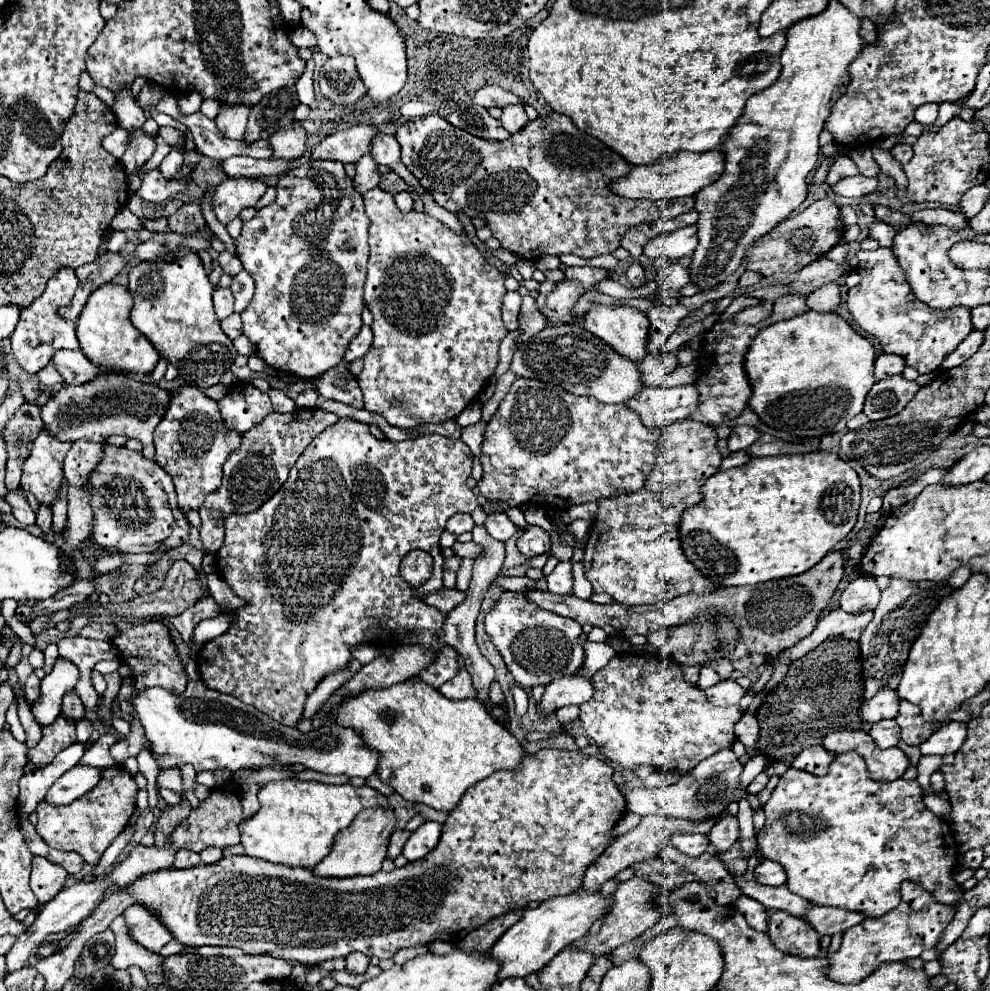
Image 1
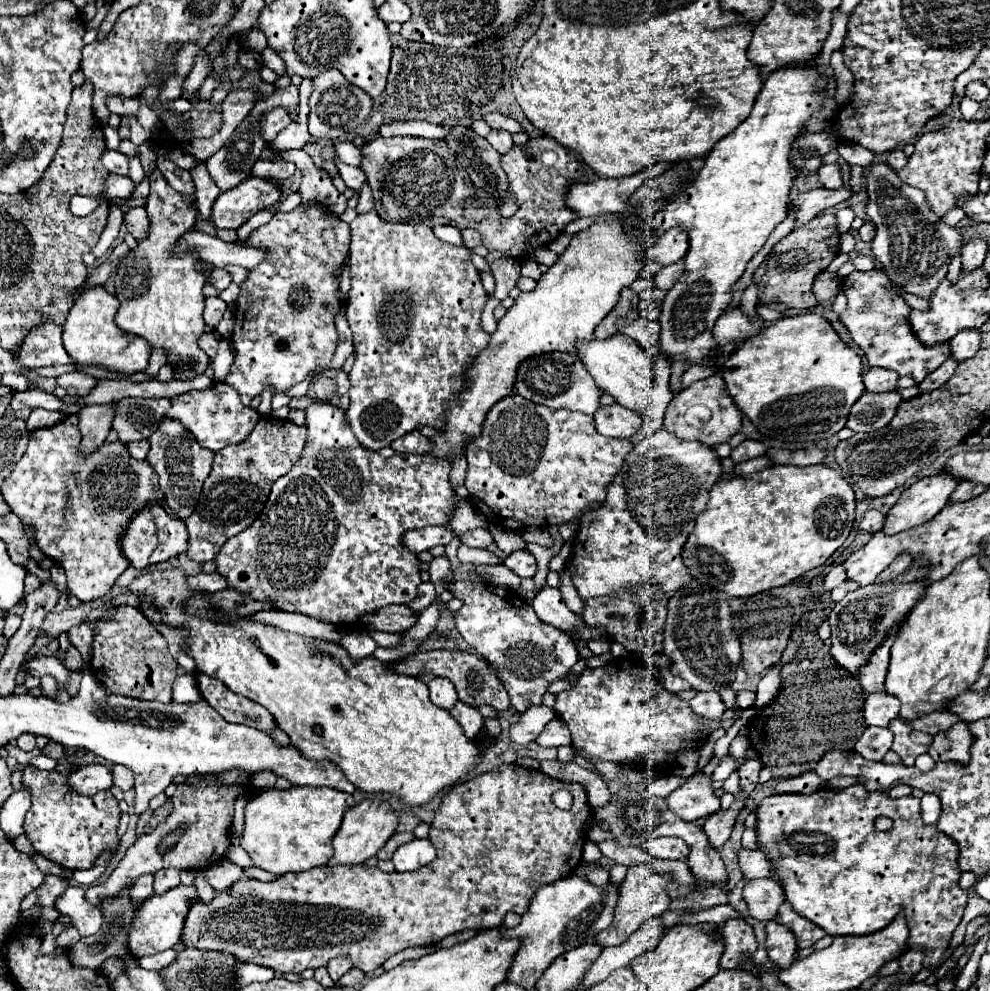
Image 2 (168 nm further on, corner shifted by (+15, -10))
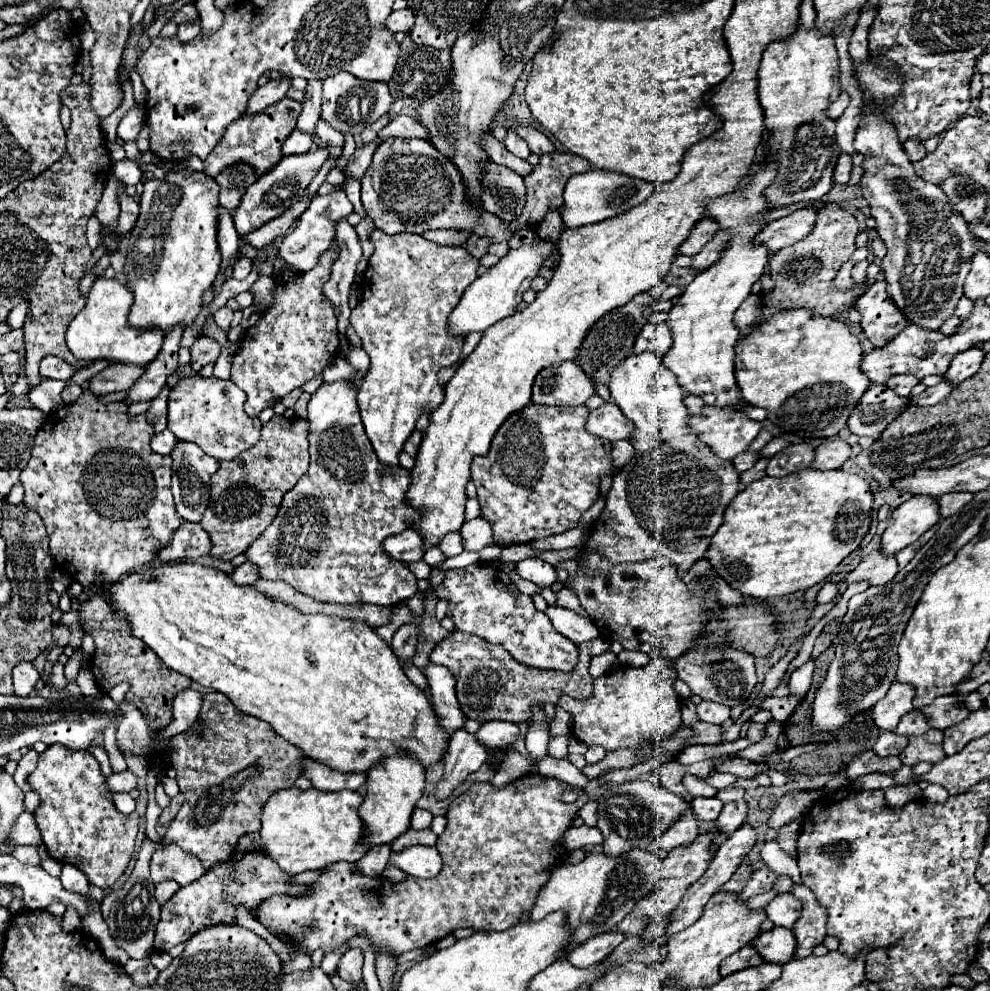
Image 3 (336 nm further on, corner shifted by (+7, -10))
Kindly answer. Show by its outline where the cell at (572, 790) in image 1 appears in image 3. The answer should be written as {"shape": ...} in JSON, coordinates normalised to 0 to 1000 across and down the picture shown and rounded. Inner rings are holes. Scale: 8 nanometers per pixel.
{"shape":[[[527,782],[507,796],[499,796],[495,790],[481,790],[453,814],[453,832],[440,851],[448,875],[438,887],[412,885],[406,891],[396,891],[388,885],[370,885],[362,881],[358,871],[337,871],[313,895],[313,903],[277,903],[263,913],[261,927],[271,939],[283,939],[287,946],[293,946],[299,958],[311,964],[323,956],[333,962],[364,941],[376,946],[378,958],[404,964],[420,956],[432,956],[465,935],[475,935],[479,939],[509,939],[521,933],[529,919],[539,915],[545,897],[556,885],[556,877],[562,869],[570,869],[572,857],[568,853],[568,843],[592,810],[592,800],[586,800],[584,808],[578,812],[568,810],[566,800],[570,794],[568,788],[547,782]]]}

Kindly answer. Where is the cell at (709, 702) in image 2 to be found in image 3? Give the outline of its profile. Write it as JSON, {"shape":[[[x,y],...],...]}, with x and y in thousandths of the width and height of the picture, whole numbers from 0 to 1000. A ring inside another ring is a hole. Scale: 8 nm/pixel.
{"shape":[[[709,707],[703,713],[703,719],[705,719],[705,726],[711,728],[711,730],[729,732],[731,728],[737,726],[737,715],[731,713],[731,711],[727,711],[727,709],[719,709],[719,707]]]}

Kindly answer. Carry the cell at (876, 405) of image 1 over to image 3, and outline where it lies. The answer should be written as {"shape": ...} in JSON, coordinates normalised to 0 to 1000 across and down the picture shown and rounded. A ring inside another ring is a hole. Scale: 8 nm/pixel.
{"shape":[[[879,388],[869,407],[857,421],[861,437],[889,439],[915,411],[915,403],[905,399],[897,388]]]}

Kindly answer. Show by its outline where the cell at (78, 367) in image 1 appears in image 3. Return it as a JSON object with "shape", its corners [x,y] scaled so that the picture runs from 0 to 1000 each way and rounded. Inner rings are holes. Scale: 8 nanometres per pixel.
{"shape":[[[113,366],[99,378],[91,382],[91,393],[97,399],[107,399],[115,395],[129,395],[141,378],[145,378],[147,370],[141,368],[127,368],[127,366]]]}

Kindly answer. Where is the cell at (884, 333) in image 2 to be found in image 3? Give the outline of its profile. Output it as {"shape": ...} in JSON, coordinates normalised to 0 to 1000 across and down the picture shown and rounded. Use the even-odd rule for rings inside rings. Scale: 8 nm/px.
{"shape":[[[891,282],[881,286],[863,310],[869,314],[869,330],[883,350],[897,348],[917,328],[915,320],[897,300],[895,286]]]}

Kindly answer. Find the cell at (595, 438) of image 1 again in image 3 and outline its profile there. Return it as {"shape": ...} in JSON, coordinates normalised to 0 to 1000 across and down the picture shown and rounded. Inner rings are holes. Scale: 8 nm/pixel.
{"shape":[[[535,407],[531,413],[519,417],[503,433],[497,443],[495,457],[491,461],[479,461],[477,485],[483,495],[485,522],[497,530],[499,548],[513,552],[519,548],[533,548],[556,540],[570,538],[586,528],[590,516],[594,516],[606,499],[606,481],[618,477],[618,447],[596,439],[590,433],[594,411],[554,411]]]}

